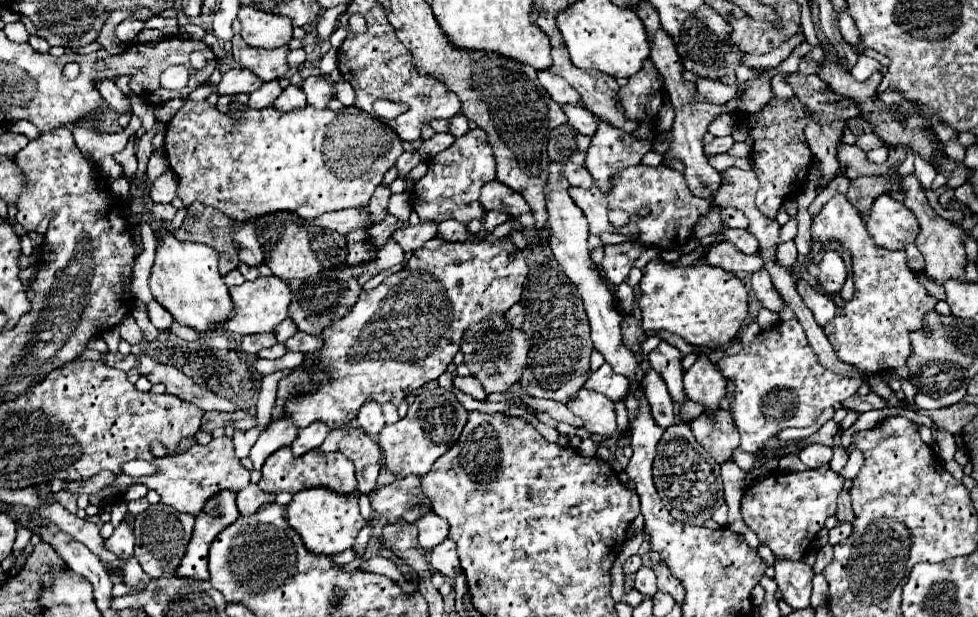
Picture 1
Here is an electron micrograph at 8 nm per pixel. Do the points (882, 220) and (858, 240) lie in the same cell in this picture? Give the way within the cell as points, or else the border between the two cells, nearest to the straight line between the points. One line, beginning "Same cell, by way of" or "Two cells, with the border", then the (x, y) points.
Two cells, with the border (865, 221), (869, 235), (874, 239), (875, 245), (888, 250), (904, 250), (909, 267), (917, 273)

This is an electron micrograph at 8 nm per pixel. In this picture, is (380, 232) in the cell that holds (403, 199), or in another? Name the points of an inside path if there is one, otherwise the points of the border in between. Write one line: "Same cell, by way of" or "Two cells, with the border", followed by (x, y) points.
Two cells, with the border (389, 213), (399, 220), (398, 228)

